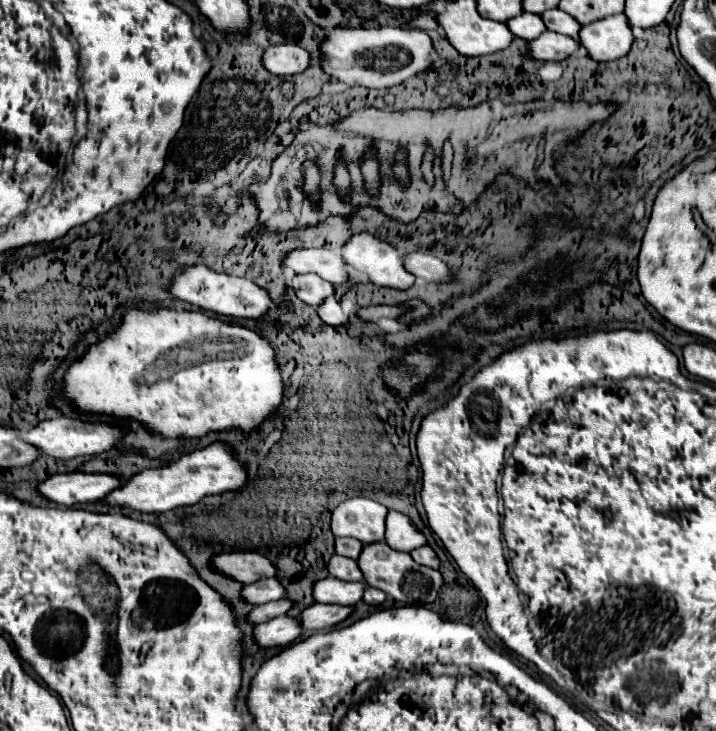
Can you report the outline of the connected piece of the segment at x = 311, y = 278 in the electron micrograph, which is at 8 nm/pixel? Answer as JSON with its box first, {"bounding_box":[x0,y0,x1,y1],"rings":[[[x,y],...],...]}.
{"bounding_box":[290,274,334,308],"rings":[[[298,274],[298,276],[292,278],[290,286],[292,286],[294,294],[296,294],[302,302],[306,302],[306,304],[310,304],[310,306],[314,306],[314,308],[316,308],[324,298],[334,296],[334,286],[332,286],[330,282],[326,282],[326,280],[322,280],[320,276],[316,276],[316,274]]]}

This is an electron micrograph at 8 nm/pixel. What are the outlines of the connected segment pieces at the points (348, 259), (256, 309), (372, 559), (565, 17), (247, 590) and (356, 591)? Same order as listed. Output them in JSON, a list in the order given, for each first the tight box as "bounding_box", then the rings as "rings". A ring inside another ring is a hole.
[{"bounding_box":[342,232,414,290],"rings":[[[370,232],[352,234],[342,246],[342,256],[346,264],[364,272],[372,284],[398,290],[406,290],[414,284],[414,276],[404,270],[396,250]]]},{"bounding_box":[168,264,270,318],"rings":[[[198,264],[198,266],[184,266],[182,272],[178,272],[172,278],[172,284],[168,286],[168,292],[176,296],[178,300],[190,302],[192,306],[214,312],[220,316],[230,316],[230,318],[260,318],[270,304],[268,292],[258,288],[252,280],[248,278],[238,278],[222,272],[214,272],[212,268]]]},{"bounding_box":[356,542,444,606],"rings":[[[374,542],[374,544],[364,546],[362,554],[360,554],[360,558],[356,562],[358,562],[368,586],[384,590],[386,596],[390,596],[390,598],[394,598],[394,600],[398,600],[402,604],[426,606],[426,604],[436,600],[438,590],[444,584],[442,574],[438,570],[430,570],[426,566],[416,564],[410,554],[396,552],[386,542]]]},{"bounding_box":[540,8,580,38],"rings":[[[552,8],[552,10],[546,10],[540,18],[542,18],[546,30],[558,32],[558,34],[564,34],[564,36],[570,36],[570,38],[578,38],[580,24],[570,14],[566,14],[558,8]]]},{"bounding_box":[240,578,286,606],"rings":[[[266,578],[266,580],[252,582],[252,584],[244,586],[240,596],[242,596],[244,602],[248,602],[252,606],[258,606],[258,604],[264,604],[264,602],[272,602],[272,600],[284,598],[286,590],[276,578]]]},{"bounding_box":[312,576,364,606],"rings":[[[328,576],[316,582],[312,596],[314,596],[314,602],[322,602],[322,604],[354,606],[356,602],[360,602],[362,592],[364,592],[362,582],[342,582],[342,580]]]}]

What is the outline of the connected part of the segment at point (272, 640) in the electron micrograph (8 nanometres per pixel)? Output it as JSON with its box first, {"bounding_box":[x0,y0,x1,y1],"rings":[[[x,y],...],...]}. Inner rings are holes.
{"bounding_box":[254,616,302,648],"rings":[[[290,616],[272,618],[268,622],[254,626],[254,642],[262,648],[288,646],[296,638],[300,638],[300,634],[302,634],[302,630],[300,630],[298,620],[290,618]]]}

